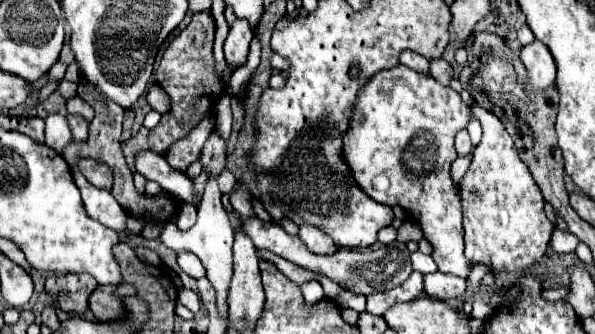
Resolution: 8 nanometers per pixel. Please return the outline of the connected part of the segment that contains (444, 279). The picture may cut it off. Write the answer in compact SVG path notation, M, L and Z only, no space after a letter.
M432 272L432 274L424 274L424 292L434 298L434 300L456 300L464 294L466 290L466 280L452 276L452 274L444 274L444 272Z

